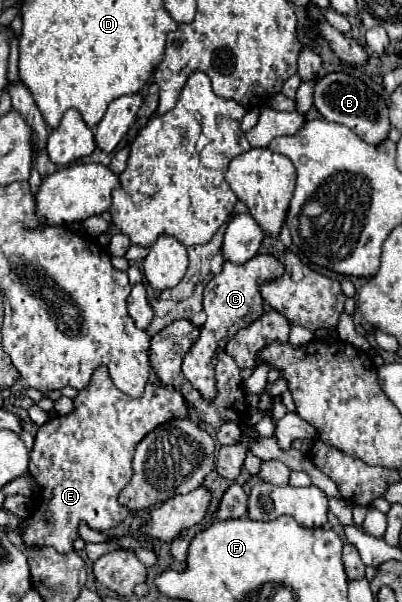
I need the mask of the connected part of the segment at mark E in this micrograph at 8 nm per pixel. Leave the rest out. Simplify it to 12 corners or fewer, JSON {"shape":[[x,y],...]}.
{"shape":[[104,368],[36,434],[28,546],[128,516],[136,444],[188,416],[172,386],[130,398]]}

